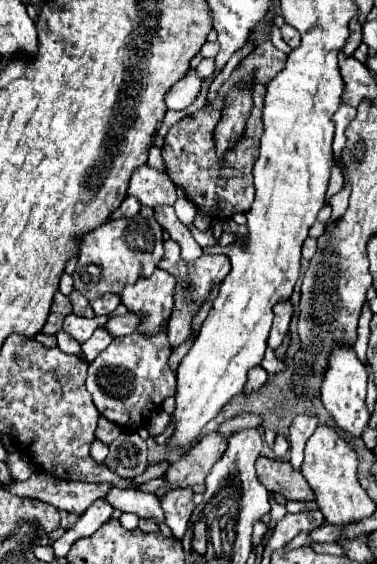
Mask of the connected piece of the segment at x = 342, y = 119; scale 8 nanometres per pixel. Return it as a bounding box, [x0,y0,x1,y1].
[333,104,355,154]

